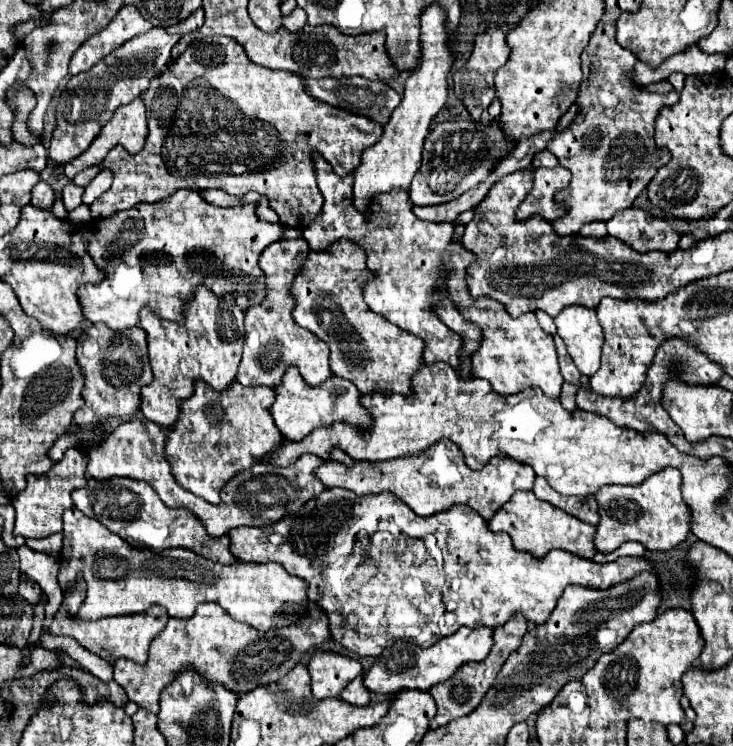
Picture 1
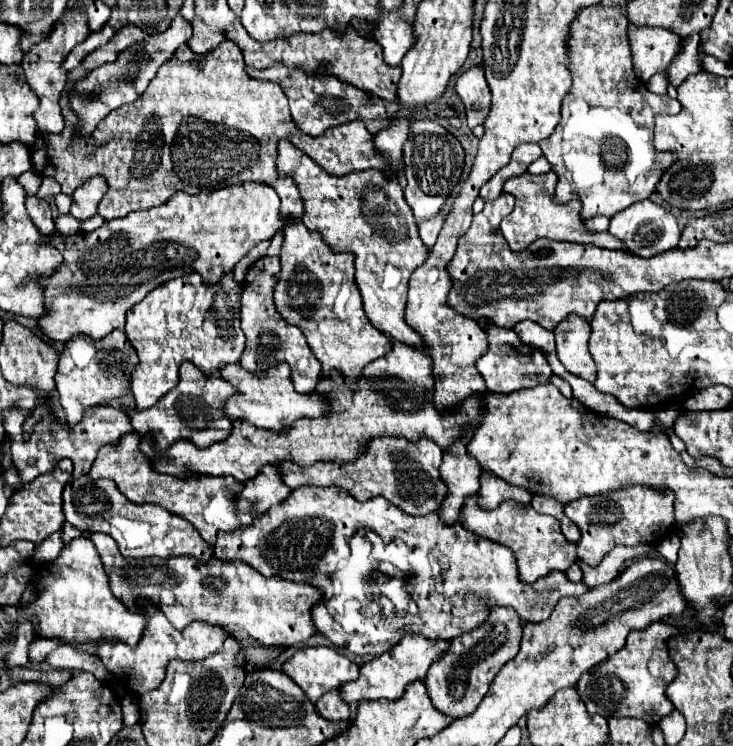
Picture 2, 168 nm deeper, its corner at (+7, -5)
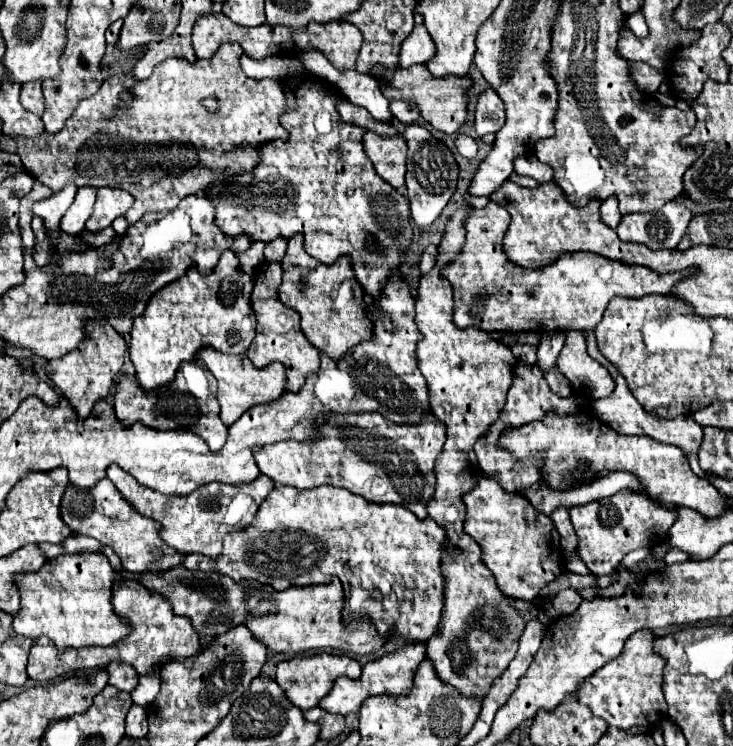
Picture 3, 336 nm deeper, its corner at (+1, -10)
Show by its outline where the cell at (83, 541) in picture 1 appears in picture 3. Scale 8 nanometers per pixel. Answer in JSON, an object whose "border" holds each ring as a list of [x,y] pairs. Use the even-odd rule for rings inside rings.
{"border":[[[175,566],[165,572],[143,572],[131,574],[127,570],[119,572],[123,578],[137,580],[147,586],[151,594],[161,594],[171,604],[177,616],[191,618],[193,628],[201,636],[219,636],[229,628],[245,624],[255,640],[263,642],[271,652],[303,654],[309,650],[341,650],[353,654],[371,654],[377,652],[387,640],[383,640],[367,620],[343,626],[341,608],[343,608],[343,590],[339,580],[333,580],[325,586],[293,586],[283,592],[271,590],[269,584],[255,580],[235,582],[229,576],[217,572],[193,572],[185,566]]]}

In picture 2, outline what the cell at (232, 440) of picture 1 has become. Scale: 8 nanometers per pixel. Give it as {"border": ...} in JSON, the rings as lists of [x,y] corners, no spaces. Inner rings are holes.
{"border":[[[181,363],[179,383],[173,391],[163,395],[149,411],[127,409],[133,427],[139,433],[151,431],[155,439],[155,453],[165,452],[177,439],[189,439],[197,447],[211,447],[225,441],[231,433],[231,419],[223,413],[223,401],[233,395],[233,387],[217,375],[205,377],[193,363]]]}

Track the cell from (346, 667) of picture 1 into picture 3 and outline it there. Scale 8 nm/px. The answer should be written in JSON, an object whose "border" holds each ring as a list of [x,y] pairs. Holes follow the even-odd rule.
{"border":[[[325,652],[315,654],[315,656],[297,656],[297,658],[285,660],[277,666],[277,678],[275,680],[279,682],[283,692],[291,698],[293,704],[297,704],[301,710],[311,710],[331,692],[331,688],[339,676],[359,678],[361,676],[361,664],[349,656],[325,654]]]}

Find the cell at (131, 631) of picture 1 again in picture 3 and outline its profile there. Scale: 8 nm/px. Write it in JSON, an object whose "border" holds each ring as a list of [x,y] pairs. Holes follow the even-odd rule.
{"border":[[[61,554],[47,560],[39,572],[19,574],[15,582],[21,588],[21,608],[13,620],[13,630],[17,634],[33,640],[47,636],[59,650],[63,650],[67,646],[111,646],[131,632],[129,622],[113,610],[111,596],[115,570],[105,554]]]}

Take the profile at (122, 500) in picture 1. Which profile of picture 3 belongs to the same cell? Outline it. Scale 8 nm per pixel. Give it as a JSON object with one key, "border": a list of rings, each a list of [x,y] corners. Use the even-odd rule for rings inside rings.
{"border":[[[107,478],[99,480],[93,488],[69,486],[61,500],[61,518],[75,534],[91,536],[101,544],[111,546],[113,552],[121,558],[123,568],[129,572],[159,572],[179,566],[185,558],[185,554],[169,548],[163,542],[161,524],[141,516],[135,508],[131,508],[131,504]]]}

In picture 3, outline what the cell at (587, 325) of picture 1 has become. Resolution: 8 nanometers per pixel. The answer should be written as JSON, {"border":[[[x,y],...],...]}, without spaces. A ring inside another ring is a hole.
{"border":[[[569,330],[559,354],[557,368],[573,386],[573,392],[591,400],[605,398],[615,390],[609,370],[587,354],[587,336],[581,330]]]}

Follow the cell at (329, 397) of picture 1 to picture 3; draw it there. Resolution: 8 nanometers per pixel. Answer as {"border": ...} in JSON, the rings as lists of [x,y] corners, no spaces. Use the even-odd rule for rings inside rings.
{"border":[[[205,348],[197,356],[217,378],[219,382],[219,404],[221,404],[221,420],[225,426],[231,426],[239,416],[247,412],[247,408],[257,404],[269,404],[279,400],[287,392],[287,368],[279,362],[269,364],[267,368],[255,368],[247,356],[227,356],[219,354],[213,348]]]}

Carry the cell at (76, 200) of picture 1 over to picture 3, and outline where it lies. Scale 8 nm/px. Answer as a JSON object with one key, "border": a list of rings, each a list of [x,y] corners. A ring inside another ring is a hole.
{"border":[[[91,186],[79,188],[73,204],[69,206],[69,210],[65,212],[65,216],[61,220],[61,230],[69,232],[69,234],[83,232],[85,222],[89,220],[91,212],[93,212],[93,204],[95,204],[95,188],[91,188]]]}

